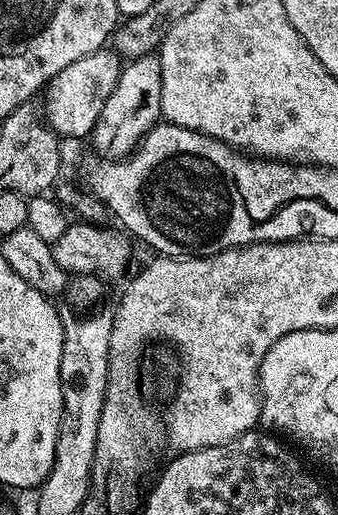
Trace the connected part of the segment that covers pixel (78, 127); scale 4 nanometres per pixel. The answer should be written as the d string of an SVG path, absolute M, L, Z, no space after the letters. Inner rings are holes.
M102 49L87 57L79 57L79 61L71 61L67 69L49 80L43 91L43 118L49 128L66 140L92 136L93 126L99 121L99 113L103 113L103 105L107 105L107 97L111 97L119 81L122 66L121 56L112 49Z

